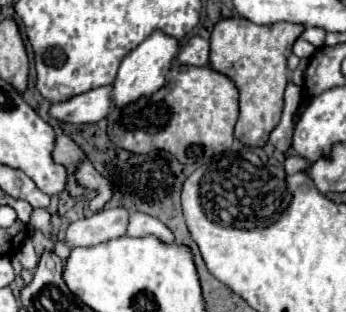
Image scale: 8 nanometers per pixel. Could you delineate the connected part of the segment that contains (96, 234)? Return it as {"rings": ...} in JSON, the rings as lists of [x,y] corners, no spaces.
{"rings":[[[110,208],[96,212],[90,218],[72,222],[68,226],[66,240],[70,248],[92,246],[126,236],[126,228],[128,228],[128,212],[124,208]]]}

